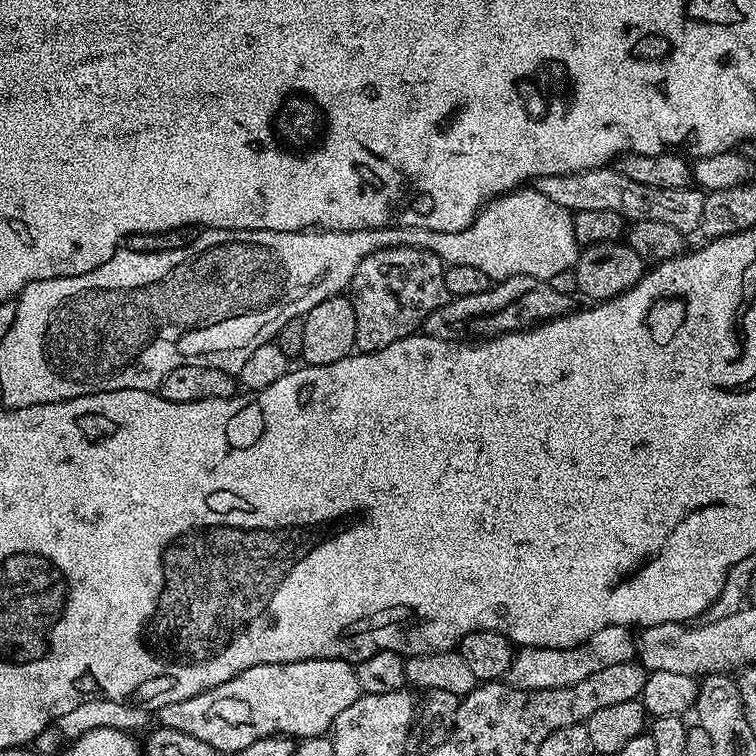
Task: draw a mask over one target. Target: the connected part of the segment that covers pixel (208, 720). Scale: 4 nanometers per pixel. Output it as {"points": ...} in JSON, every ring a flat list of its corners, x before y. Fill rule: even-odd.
{"points":[[339,658,323,660,303,660,289,664,263,664,250,666,250,670,242,670,240,676,222,682,222,686,214,686,194,698,186,698,182,702,167,704,159,709,159,723,166,728,182,730,182,734,194,734,194,738,202,738,202,742,210,742,217,753,235,754,242,746,250,746,250,742,258,742,258,738,267,736,323,736,331,729,333,722,362,695,358,686,356,669,348,661]]}

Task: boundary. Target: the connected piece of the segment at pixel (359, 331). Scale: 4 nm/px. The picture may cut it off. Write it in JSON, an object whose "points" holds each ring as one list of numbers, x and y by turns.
{"points":[[380,248,358,266,350,285,350,299,356,315,356,348,382,352,390,342,413,335,438,306,449,299,444,277,445,263,424,248]]}

